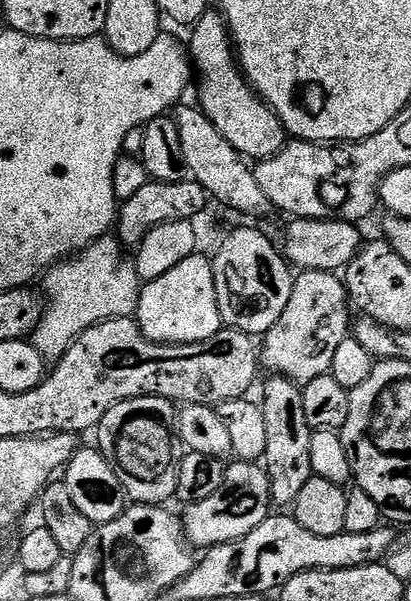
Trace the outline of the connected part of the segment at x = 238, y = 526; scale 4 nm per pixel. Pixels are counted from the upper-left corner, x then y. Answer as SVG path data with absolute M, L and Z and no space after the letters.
M239 459L231 462L225 468L219 491L183 508L181 525L188 543L198 549L209 549L244 538L270 515L270 491L269 477L261 464Z

